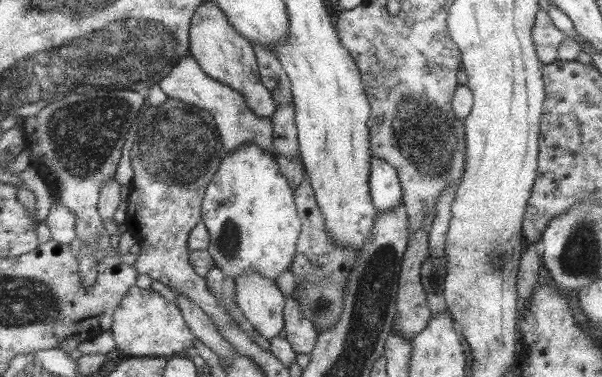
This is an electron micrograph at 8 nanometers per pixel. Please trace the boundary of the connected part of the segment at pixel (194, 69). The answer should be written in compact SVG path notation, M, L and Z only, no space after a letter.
M187 55L178 59L177 65L173 67L169 75L163 80L159 80L158 86L167 98L184 101L211 114L225 152L233 152L235 148L239 148L243 144L255 144L269 156L275 155L272 121L269 118L257 117L248 108L244 97L237 90L209 77L193 56Z

